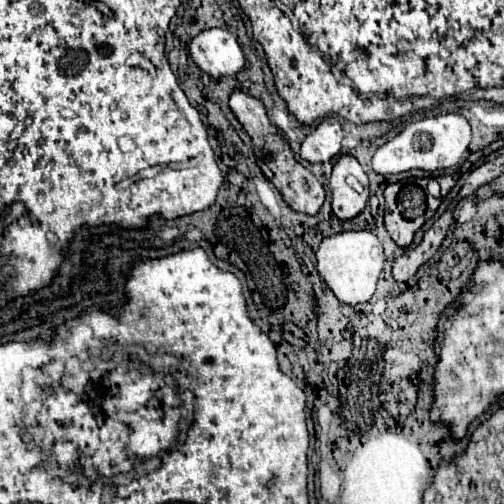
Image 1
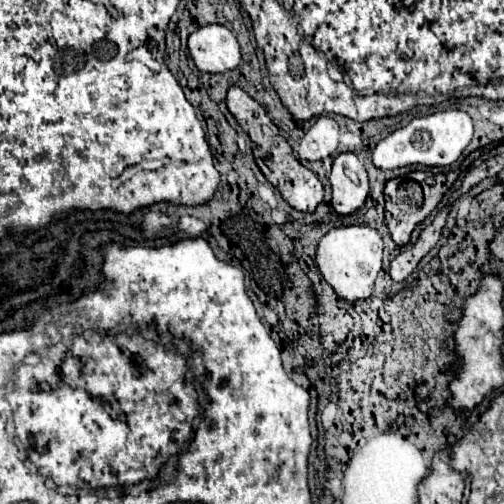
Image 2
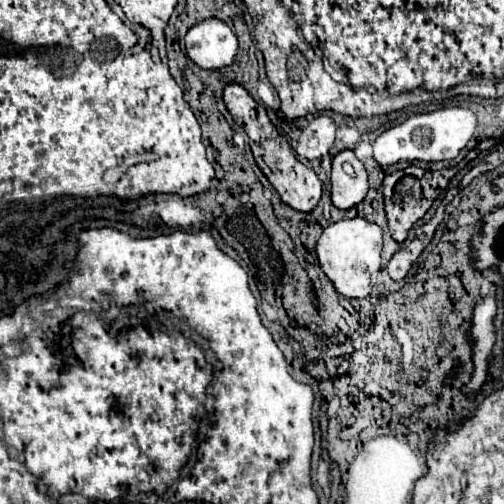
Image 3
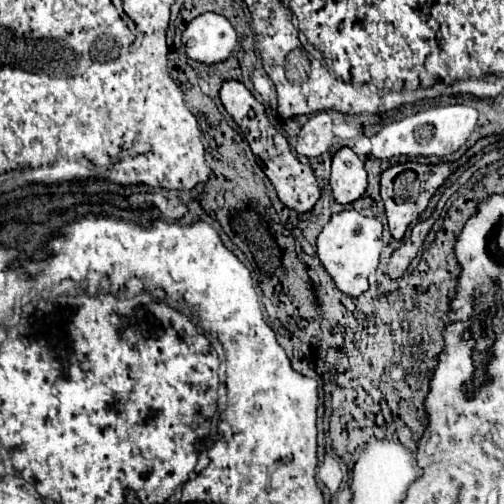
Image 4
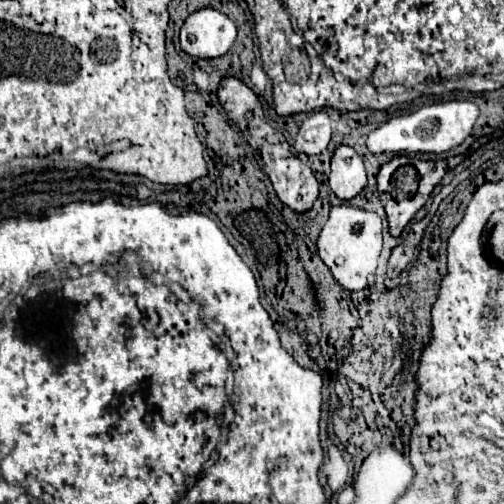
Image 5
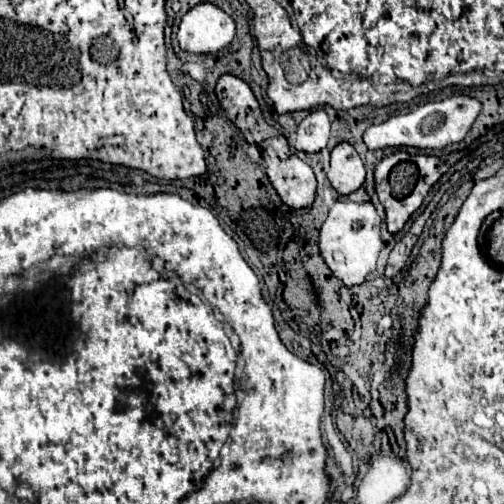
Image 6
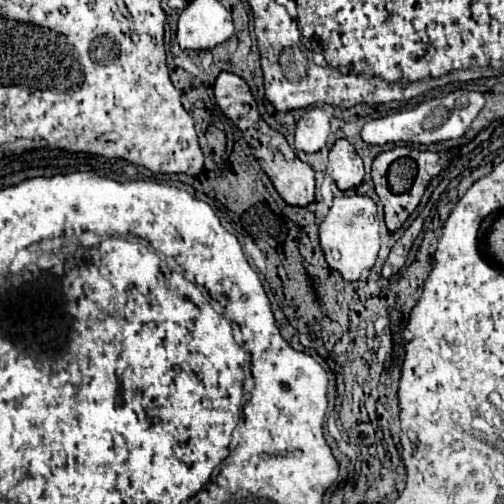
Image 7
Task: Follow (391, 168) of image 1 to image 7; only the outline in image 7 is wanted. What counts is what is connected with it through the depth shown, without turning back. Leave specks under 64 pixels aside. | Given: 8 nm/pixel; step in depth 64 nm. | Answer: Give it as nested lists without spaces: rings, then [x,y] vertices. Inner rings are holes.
[[[458,90],[448,94],[446,98],[434,98],[428,102],[422,102],[420,106],[398,112],[386,118],[370,120],[362,128],[362,140],[370,146],[384,146],[384,144],[438,144],[446,140],[456,140],[460,138],[472,124],[472,120],[478,116],[478,112],[484,106],[484,98],[478,92],[470,90]]]

